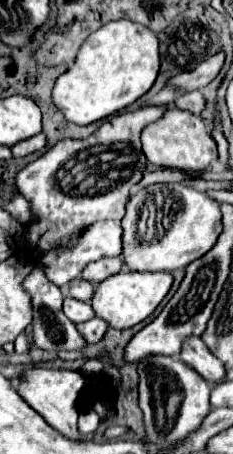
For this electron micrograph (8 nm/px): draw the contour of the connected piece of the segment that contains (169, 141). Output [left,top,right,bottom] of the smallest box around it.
[141,108,217,172]

